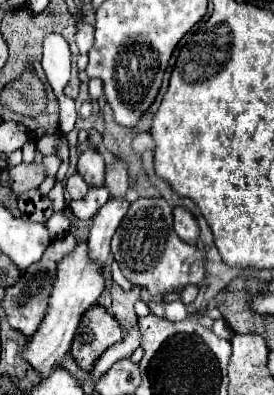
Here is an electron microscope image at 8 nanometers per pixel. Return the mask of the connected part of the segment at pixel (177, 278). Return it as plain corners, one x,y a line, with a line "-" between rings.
138,198
130,204
116,234
112,236
112,256
134,286
144,288
152,298
164,298
166,294
182,292
188,284
200,284
204,280
204,256
194,246
198,240
200,228
186,208
174,208
172,228
172,208
164,198

